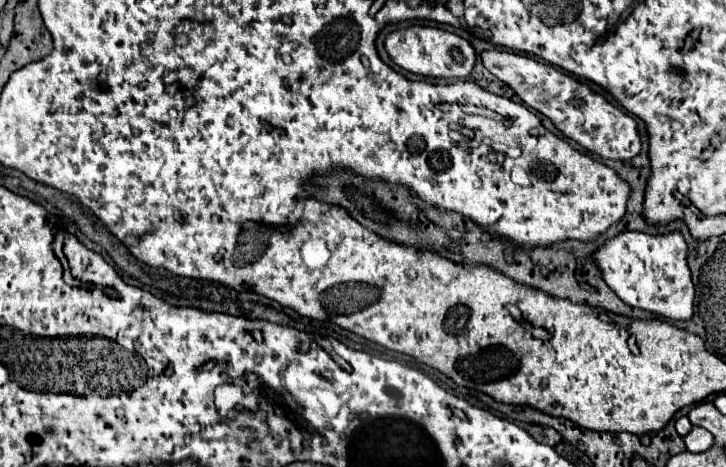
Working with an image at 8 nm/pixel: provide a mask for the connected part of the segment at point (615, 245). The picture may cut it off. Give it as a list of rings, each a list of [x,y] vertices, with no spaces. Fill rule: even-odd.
[[[639,231],[619,233],[605,243],[595,261],[605,283],[631,307],[641,307],[669,319],[689,319],[693,315],[695,289],[687,267],[687,243],[679,231],[665,235],[647,235]]]

